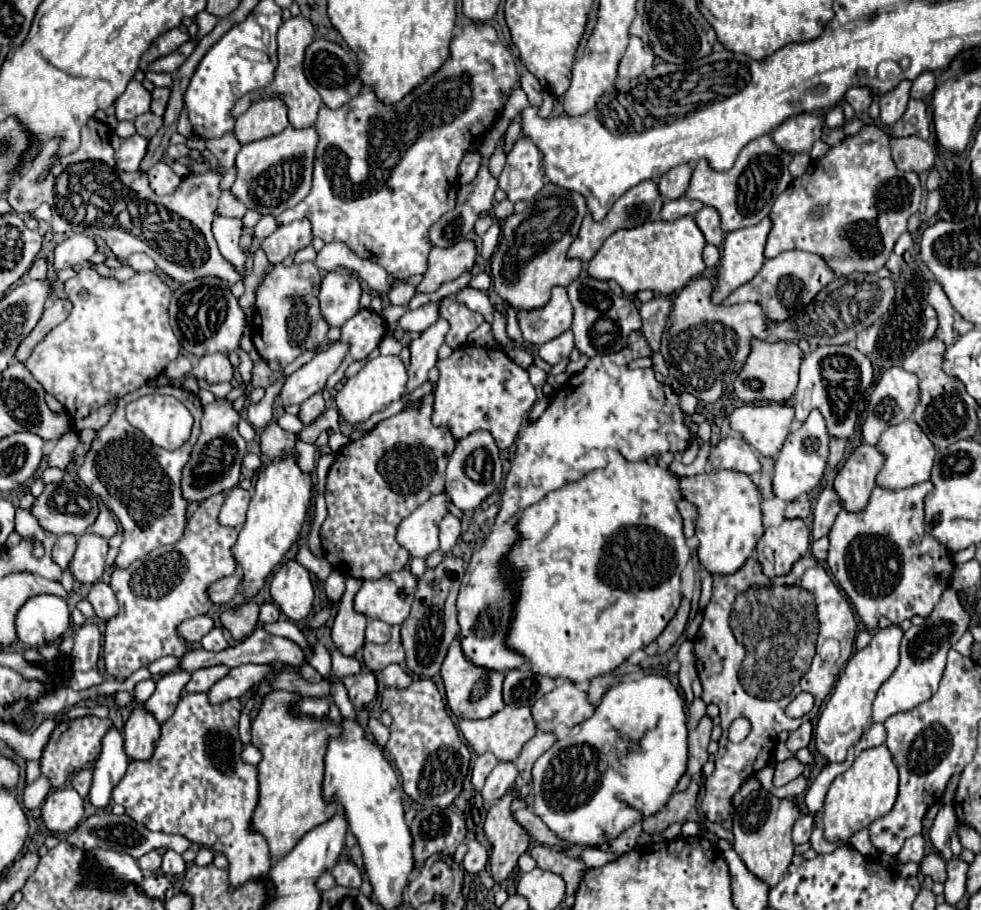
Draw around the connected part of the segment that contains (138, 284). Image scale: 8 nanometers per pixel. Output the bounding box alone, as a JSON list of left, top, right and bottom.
[25,268,181,422]

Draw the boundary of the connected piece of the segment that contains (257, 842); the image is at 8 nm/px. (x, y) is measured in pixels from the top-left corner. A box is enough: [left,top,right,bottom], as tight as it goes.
[113,692,273,888]

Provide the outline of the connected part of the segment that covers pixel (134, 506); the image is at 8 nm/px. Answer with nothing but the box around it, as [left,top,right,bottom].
[79,394,203,568]

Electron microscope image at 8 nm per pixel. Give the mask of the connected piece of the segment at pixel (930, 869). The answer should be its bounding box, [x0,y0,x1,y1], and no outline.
[921,854,947,882]

